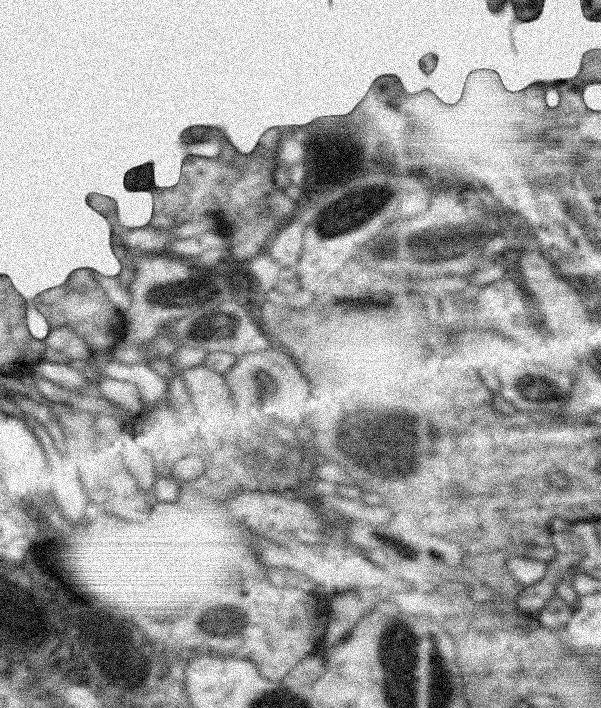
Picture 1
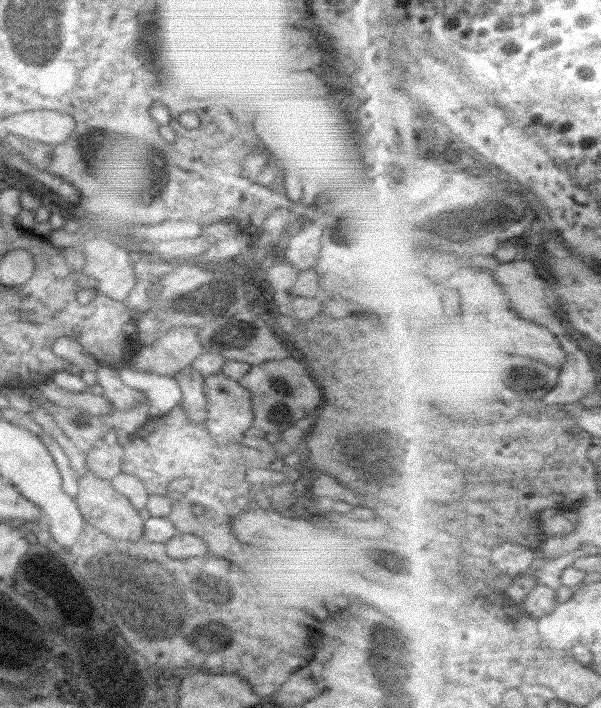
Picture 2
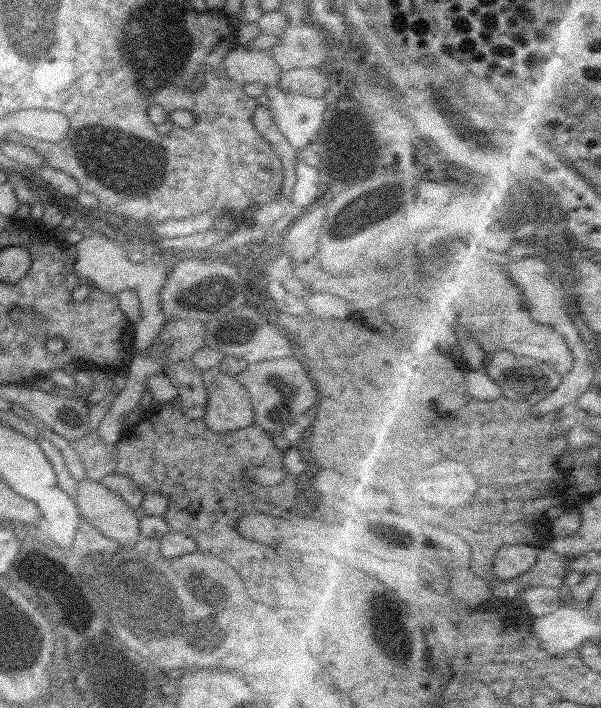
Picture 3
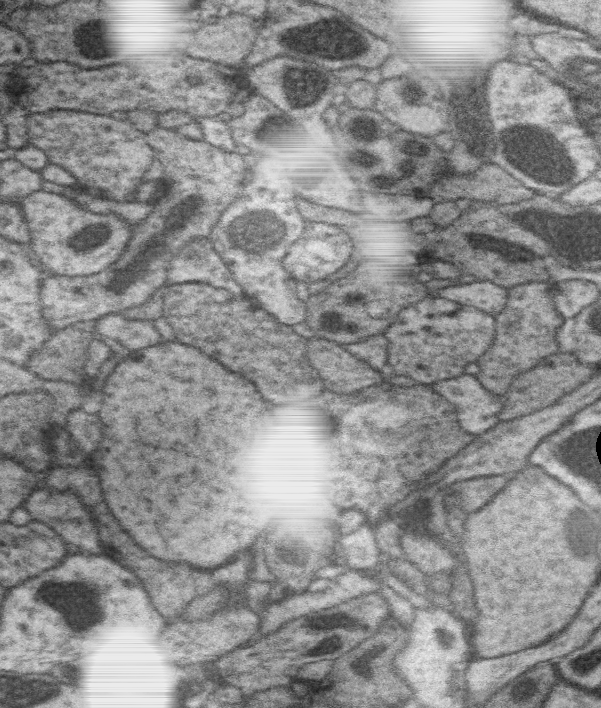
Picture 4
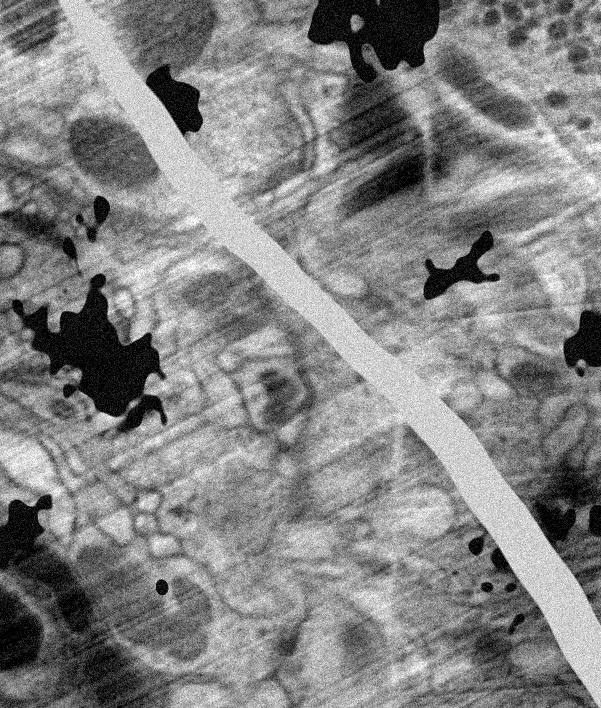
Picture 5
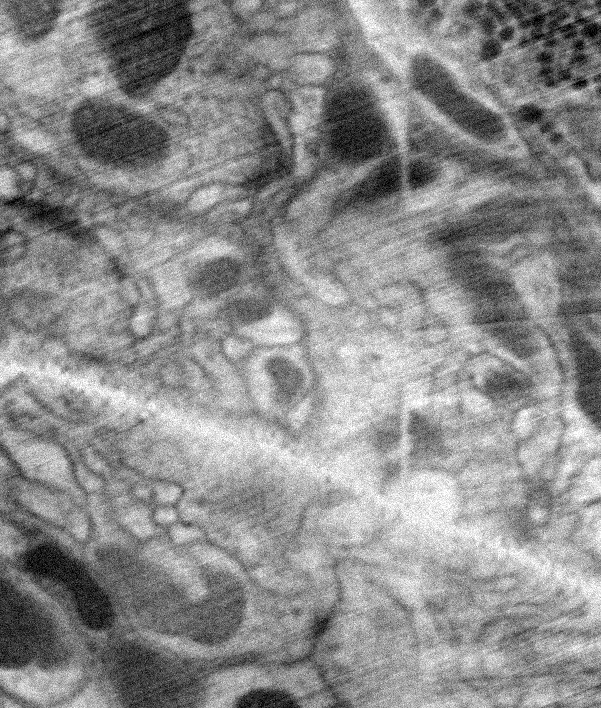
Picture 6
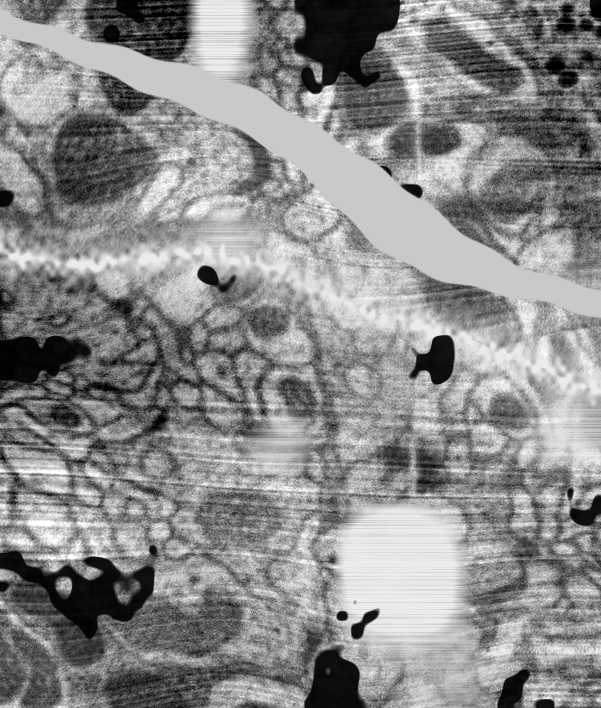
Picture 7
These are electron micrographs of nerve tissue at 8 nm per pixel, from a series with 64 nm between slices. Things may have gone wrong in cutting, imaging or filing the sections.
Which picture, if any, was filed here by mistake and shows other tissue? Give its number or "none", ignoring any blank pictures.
4

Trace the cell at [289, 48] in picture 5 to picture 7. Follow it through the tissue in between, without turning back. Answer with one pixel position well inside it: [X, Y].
[295, 26]

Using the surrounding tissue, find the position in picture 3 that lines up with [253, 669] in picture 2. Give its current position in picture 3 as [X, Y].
[248, 668]

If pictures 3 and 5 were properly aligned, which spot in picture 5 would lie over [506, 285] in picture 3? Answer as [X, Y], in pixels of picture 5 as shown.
[520, 282]

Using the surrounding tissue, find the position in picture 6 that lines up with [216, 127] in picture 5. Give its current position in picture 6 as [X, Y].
[192, 137]

